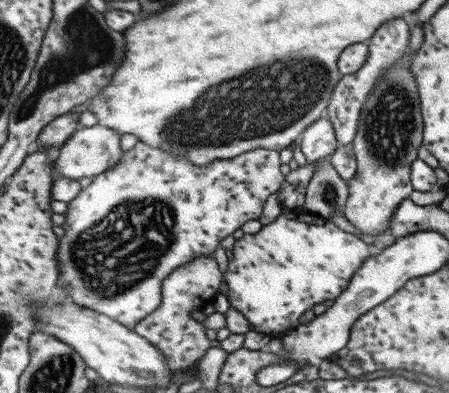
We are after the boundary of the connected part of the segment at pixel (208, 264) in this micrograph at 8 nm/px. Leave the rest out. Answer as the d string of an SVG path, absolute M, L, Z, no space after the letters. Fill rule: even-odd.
M213 255L192 258L187 264L172 270L161 283L161 300L151 314L147 314L132 328L135 334L142 336L148 343L158 348L165 356L170 369L187 368L198 362L210 347L205 328L189 316L214 300L219 292L221 273Z

